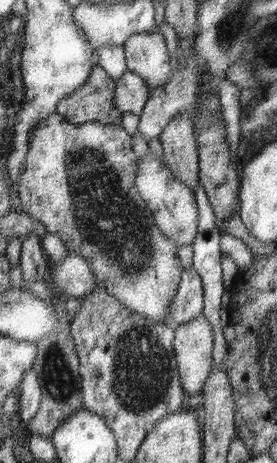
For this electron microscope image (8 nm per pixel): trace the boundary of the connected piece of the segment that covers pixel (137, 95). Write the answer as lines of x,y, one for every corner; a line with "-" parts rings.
125,71
124,75
117,79
114,103
117,109
124,113
140,115
151,95
151,88
147,80
133,71

